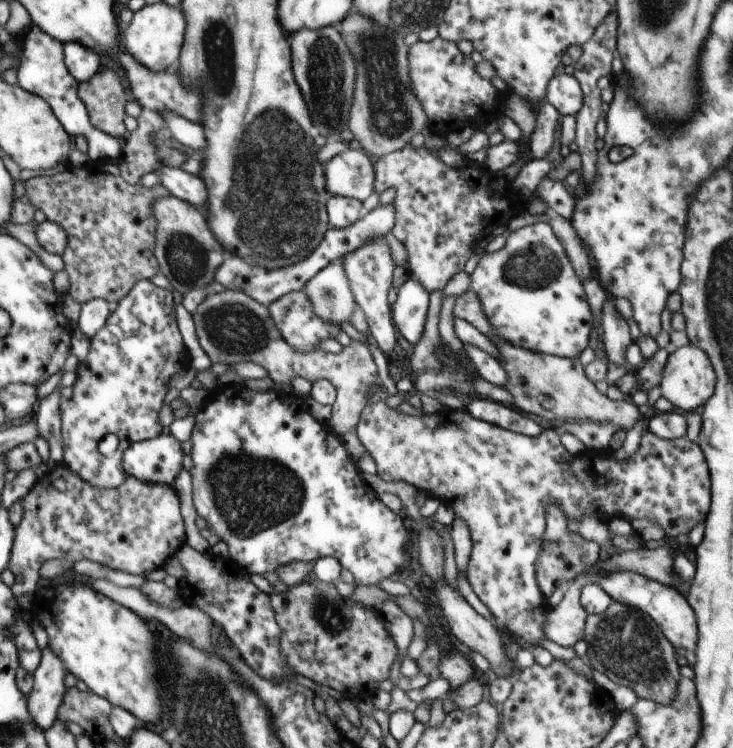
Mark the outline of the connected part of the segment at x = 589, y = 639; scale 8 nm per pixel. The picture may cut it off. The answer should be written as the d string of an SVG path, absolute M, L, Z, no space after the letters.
M613 601L612 606L604 614L588 615L586 618L586 629L584 630L583 639L588 644L588 652L585 658L590 660L592 668L608 676L616 685L628 686L638 696L638 699L651 700L656 704L670 704L670 698L674 696L674 686L678 674L678 664L676 664L676 648L670 644L670 640L662 634L660 626L644 614L625 604Z

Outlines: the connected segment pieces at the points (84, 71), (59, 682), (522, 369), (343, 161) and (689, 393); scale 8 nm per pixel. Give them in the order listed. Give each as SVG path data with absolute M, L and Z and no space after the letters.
M66 42L63 50L66 68L79 83L88 82L102 68L100 56L78 42Z
M46 646L41 650L40 664L33 674L34 684L32 692L27 694L27 708L32 720L46 732L58 719L58 708L67 695L65 677L68 668L64 660Z
M468 289L464 294L456 297L453 308L454 318L467 321L475 328L478 328L484 336L488 336L498 352L498 362L504 368L508 382L503 386L514 400L513 407L531 416L540 416L544 420L565 420L565 421L594 421L614 424L617 430L632 430L636 423L645 416L633 403L626 401L613 401L606 395L601 394L596 385L588 380L584 374L584 368L577 358L564 358L556 355L536 354L530 350L524 350L520 346L508 344L504 338L496 334L492 324L482 310L480 298Z
M348 148L326 162L326 190L332 196L364 202L374 190L374 159L366 151Z
M686 345L669 353L660 381L661 396L689 413L699 412L714 394L717 376L708 354L695 345Z

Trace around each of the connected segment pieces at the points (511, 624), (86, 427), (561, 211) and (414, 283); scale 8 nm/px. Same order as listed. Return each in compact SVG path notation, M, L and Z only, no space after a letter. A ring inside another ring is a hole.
M384 401L370 403L362 410L354 432L376 462L377 475L383 482L408 482L418 491L452 506L455 516L468 524L473 547L467 579L476 596L490 610L492 623L500 632L514 666L518 666L516 652L522 646L510 640L506 632L530 644L529 651L546 639L544 624L548 620L546 614L550 606L538 588L535 562L545 543L546 508L550 504L558 504L567 520L580 520L584 516L596 516L607 522L615 517L628 521L648 518L650 522L660 524L666 539L672 541L679 534L692 530L702 516L708 514L710 506L710 476L706 458L700 445L690 441L687 436L662 440L646 430L641 436L640 448L634 454L626 460L614 460L610 450L586 449L585 452L571 454L562 445L555 429L543 429L538 436L524 436L476 420L466 409L442 408L436 414L409 416L389 408Z
M140 280L128 292L128 296L114 305L107 323L91 338L88 356L75 372L73 395L68 400L62 398L59 404L65 466L80 475L82 480L102 488L118 487L126 478L126 467L123 467L122 462L124 451L131 446L132 441L162 435L160 411L169 390L168 380L182 370L180 360L184 354L176 320L170 290L162 290L148 280ZM107 434L117 436L119 444L116 451L103 455L98 451L98 443Z
M544 177L538 184L535 193L536 196L540 196L540 200L544 200L548 204L552 214L557 213L572 222L576 197L568 193L563 181L556 182Z
M409 276L398 289L398 296L392 305L391 312L398 333L410 345L420 340L427 321L428 309L428 291L416 278Z

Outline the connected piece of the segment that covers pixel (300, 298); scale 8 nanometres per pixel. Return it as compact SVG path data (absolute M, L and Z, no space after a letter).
M289 292L267 306L283 340L300 352L316 350L326 338L335 338L340 329L320 320L304 292Z

